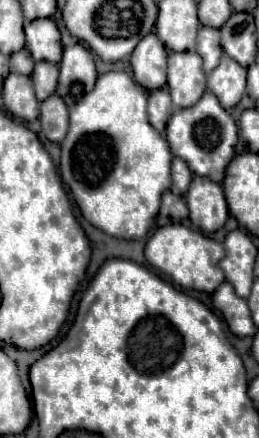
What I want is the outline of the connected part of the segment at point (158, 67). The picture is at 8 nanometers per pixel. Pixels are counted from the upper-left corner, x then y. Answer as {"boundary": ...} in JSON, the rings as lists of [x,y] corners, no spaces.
{"boundary":[[[154,32],[144,36],[130,56],[134,78],[146,90],[156,90],[166,86],[166,48],[160,44]]]}

